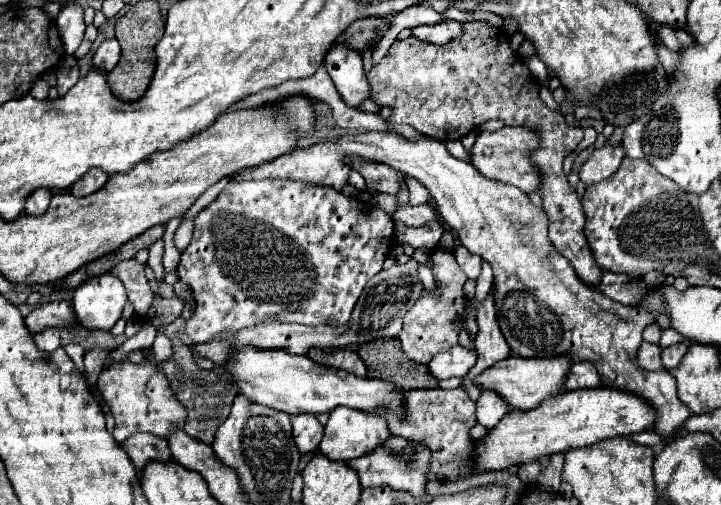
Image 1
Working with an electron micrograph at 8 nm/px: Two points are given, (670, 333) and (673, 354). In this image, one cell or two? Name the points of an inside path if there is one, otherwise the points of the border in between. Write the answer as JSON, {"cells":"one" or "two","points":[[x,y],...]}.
{"cells":"two","points":[[661,346],[663,348],[667,348],[667,346],[673,346],[673,344],[680,343],[685,343],[688,345]]}

